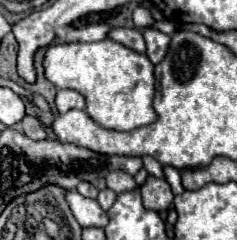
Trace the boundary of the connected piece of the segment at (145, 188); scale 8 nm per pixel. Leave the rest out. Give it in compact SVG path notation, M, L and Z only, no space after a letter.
M148 175L146 183L140 187L140 191L142 191L142 201L144 201L146 209L152 209L152 211L170 209L174 193L172 193L166 179L158 179L158 177Z

